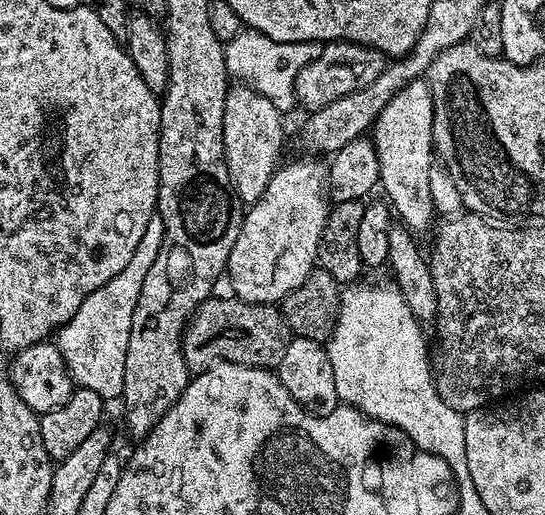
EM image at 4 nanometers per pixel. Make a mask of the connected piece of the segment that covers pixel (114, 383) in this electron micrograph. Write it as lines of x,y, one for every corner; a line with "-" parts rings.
160,218
150,219
144,237
140,237
140,245
136,245
136,253
132,253
132,261
128,261
112,281
100,285
96,293
89,295
84,305
80,305
74,316
56,332
56,346
70,370
71,379
78,387
100,393
103,401
117,400
124,389
124,357
128,353
132,317
136,313
144,279
162,248
165,232
166,227

